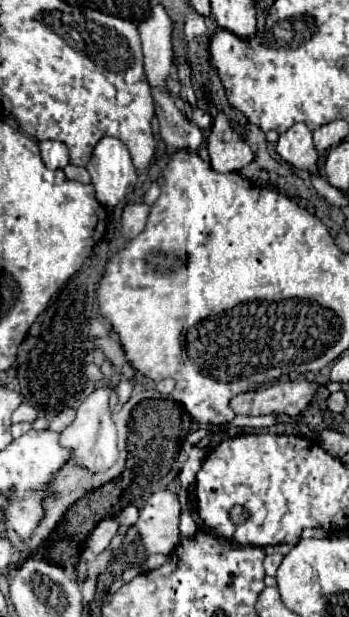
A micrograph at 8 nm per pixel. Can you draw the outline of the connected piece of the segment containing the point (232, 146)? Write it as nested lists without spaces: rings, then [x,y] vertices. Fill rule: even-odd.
[[[218,111],[208,137],[208,153],[212,167],[220,173],[234,173],[254,161],[254,151],[250,145],[230,127],[228,117]]]

